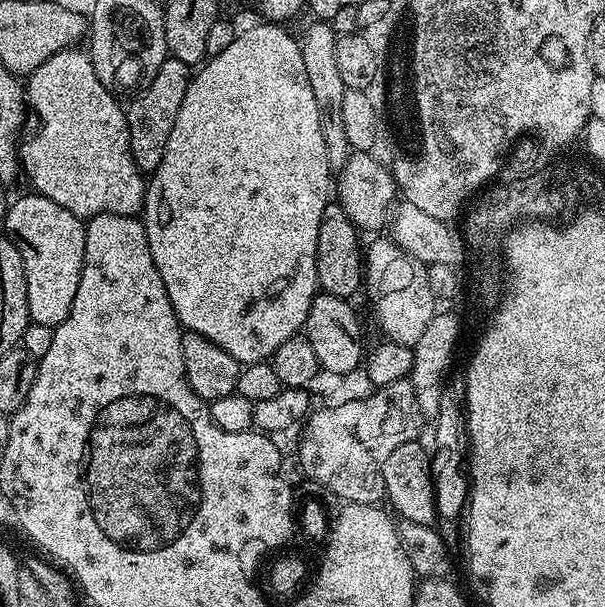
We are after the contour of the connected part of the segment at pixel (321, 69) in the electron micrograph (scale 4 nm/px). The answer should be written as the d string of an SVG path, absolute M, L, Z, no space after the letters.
M313 20L310 23L305 35L300 35L299 38L303 68L307 68L307 80L311 84L311 92L315 95L315 104L319 104L323 144L327 144L330 171L340 172L347 164L351 151L347 144L347 132L343 128L343 96L346 88L343 84L343 75L339 73L339 67L335 64L335 44L339 35L328 21Z

